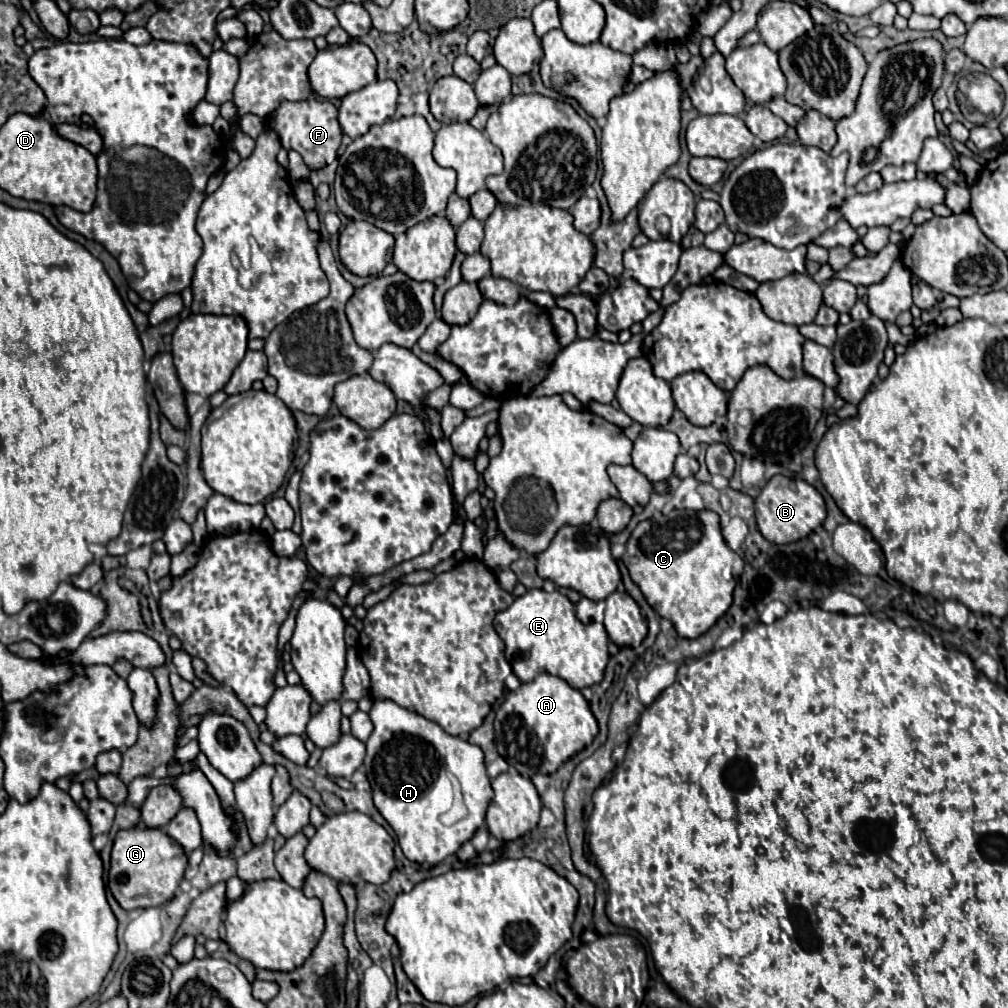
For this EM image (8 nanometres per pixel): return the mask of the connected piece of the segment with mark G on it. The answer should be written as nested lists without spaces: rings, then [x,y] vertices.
[[[135,826],[121,830],[115,836],[109,870],[109,890],[123,910],[161,906],[175,894],[183,872],[187,868],[187,854],[163,830]]]

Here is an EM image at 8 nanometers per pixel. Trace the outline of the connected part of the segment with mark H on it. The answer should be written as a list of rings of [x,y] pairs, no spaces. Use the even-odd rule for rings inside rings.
[[[377,700],[369,716],[375,730],[367,740],[367,756],[379,756],[377,764],[373,760],[367,762],[367,780],[373,788],[375,808],[397,834],[399,846],[409,860],[433,866],[441,864],[485,824],[485,810],[493,798],[493,788],[485,770],[483,752],[479,746],[447,734],[439,724],[391,700]],[[445,772],[451,772],[459,780],[467,806],[467,816],[451,826],[439,820],[445,802],[441,800],[439,804],[431,798]]]

